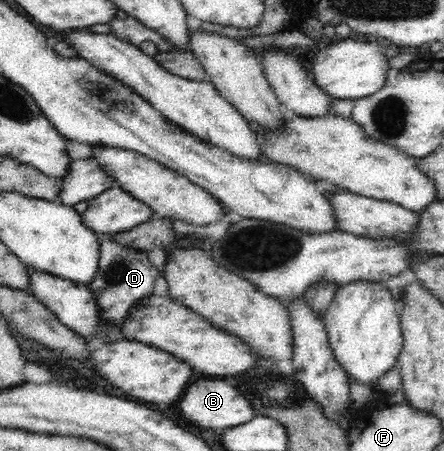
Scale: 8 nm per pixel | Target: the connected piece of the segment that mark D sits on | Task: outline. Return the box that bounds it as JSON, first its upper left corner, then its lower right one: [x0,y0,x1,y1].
[88,234,162,324]

